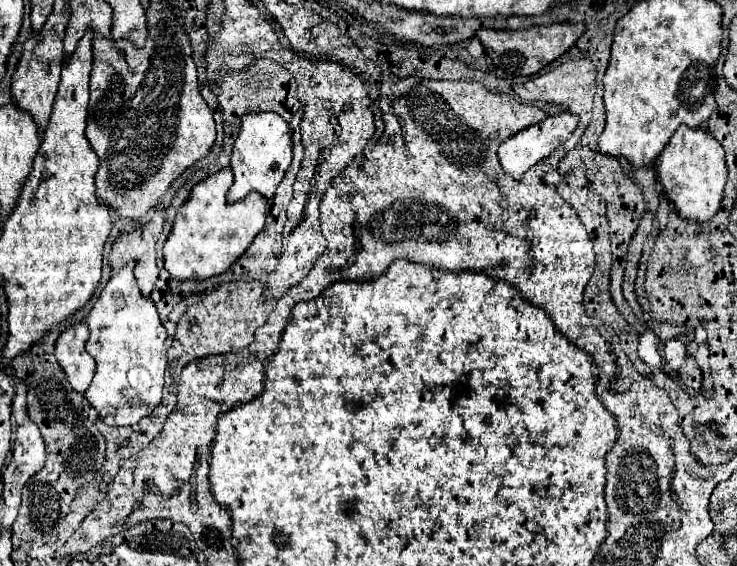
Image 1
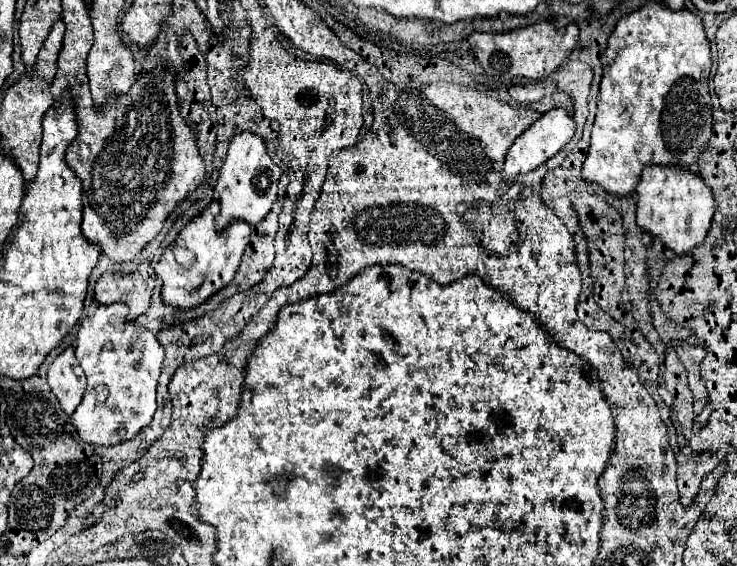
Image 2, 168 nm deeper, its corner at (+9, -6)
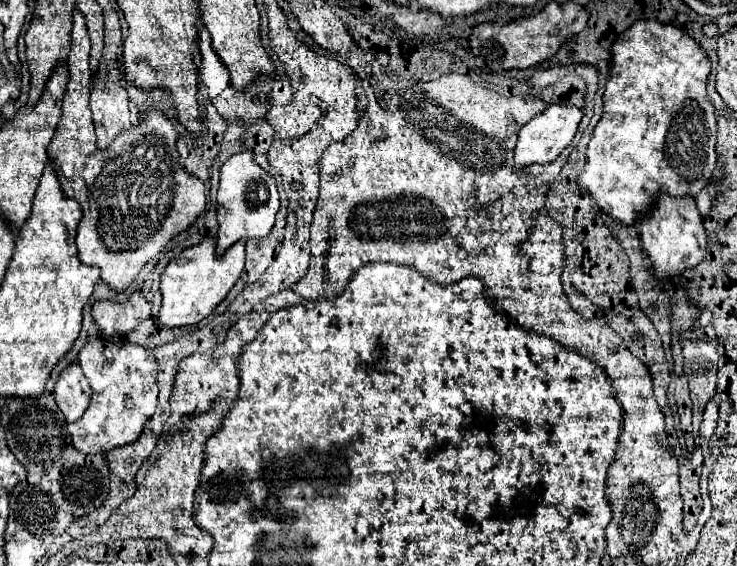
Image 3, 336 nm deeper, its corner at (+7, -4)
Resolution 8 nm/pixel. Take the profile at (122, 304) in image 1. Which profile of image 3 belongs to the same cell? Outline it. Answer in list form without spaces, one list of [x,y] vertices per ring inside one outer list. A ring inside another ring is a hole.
[[[101,336],[101,338],[87,338],[85,346],[79,352],[79,366],[83,368],[83,374],[87,376],[93,394],[91,394],[91,402],[89,402],[89,408],[85,410],[85,414],[77,422],[69,424],[69,432],[73,436],[73,446],[85,454],[105,454],[113,448],[135,442],[141,436],[145,422],[157,410],[157,360],[155,360],[155,356],[145,346],[127,342],[127,338]]]

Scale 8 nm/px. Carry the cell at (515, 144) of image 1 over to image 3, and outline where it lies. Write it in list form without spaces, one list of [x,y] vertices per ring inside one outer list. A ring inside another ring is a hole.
[[[551,104],[547,110],[543,110],[539,116],[529,120],[519,130],[519,140],[515,146],[515,170],[521,170],[531,164],[551,164],[563,148],[567,148],[573,142],[573,136],[577,132],[577,126],[581,122],[583,112],[575,106],[555,106]]]

